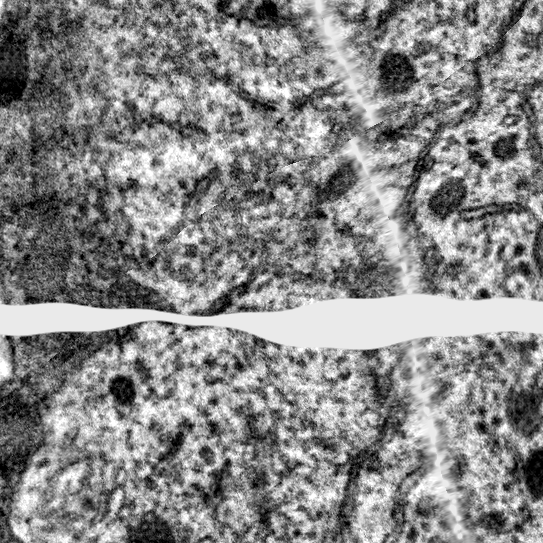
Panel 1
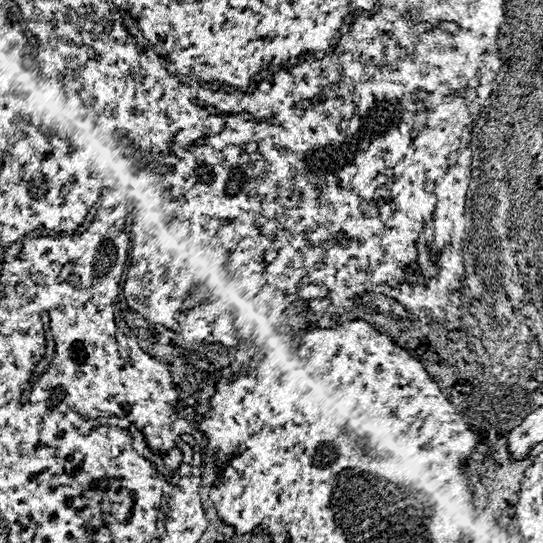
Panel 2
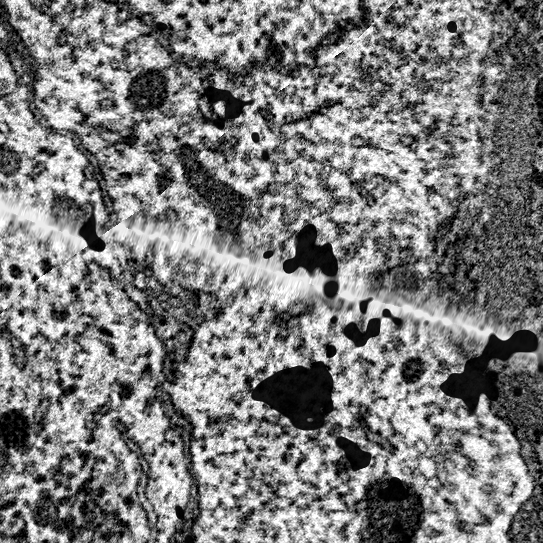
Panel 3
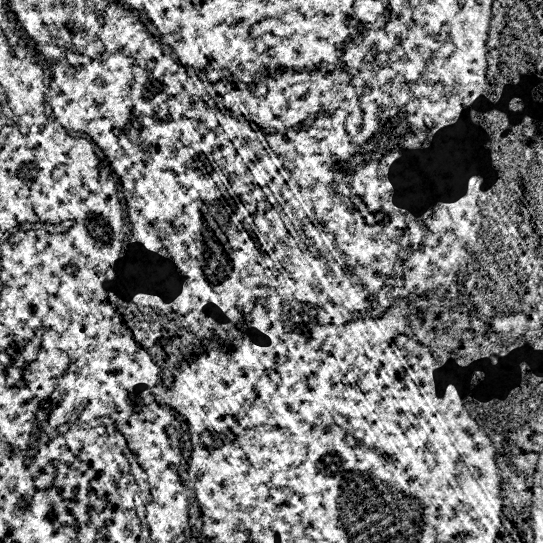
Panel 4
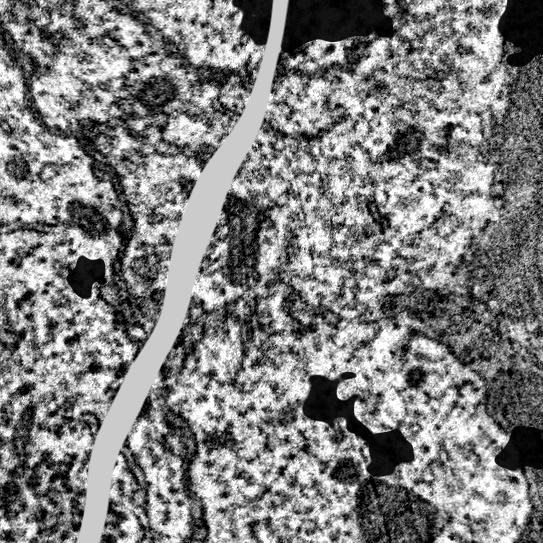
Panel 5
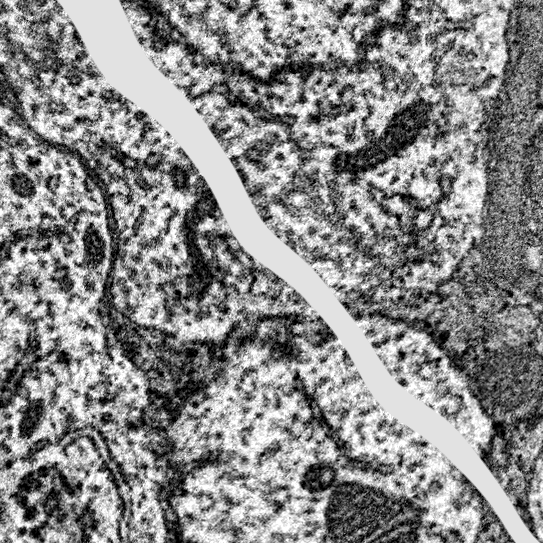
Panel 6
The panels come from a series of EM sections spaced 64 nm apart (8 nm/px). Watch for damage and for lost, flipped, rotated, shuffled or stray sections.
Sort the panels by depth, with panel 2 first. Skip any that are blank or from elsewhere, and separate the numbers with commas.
2, 6, 4, 5, 3, 1

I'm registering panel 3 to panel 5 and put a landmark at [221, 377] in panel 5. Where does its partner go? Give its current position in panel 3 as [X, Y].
[228, 371]

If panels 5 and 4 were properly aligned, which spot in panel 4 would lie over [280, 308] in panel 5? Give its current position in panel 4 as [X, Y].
[265, 305]

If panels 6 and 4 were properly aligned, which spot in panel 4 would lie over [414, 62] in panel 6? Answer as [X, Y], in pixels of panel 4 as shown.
[397, 69]

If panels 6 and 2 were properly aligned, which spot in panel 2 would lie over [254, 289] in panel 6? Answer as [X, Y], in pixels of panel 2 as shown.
[265, 272]

